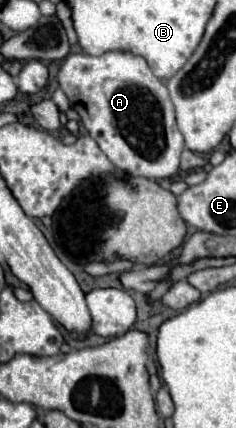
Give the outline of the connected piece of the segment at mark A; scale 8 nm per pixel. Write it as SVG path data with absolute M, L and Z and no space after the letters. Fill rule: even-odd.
M107 52L101 56L69 54L57 74L71 108L79 112L89 136L105 156L123 172L149 180L173 178L185 148L175 122L175 108L167 86L153 76L151 68L129 52Z

